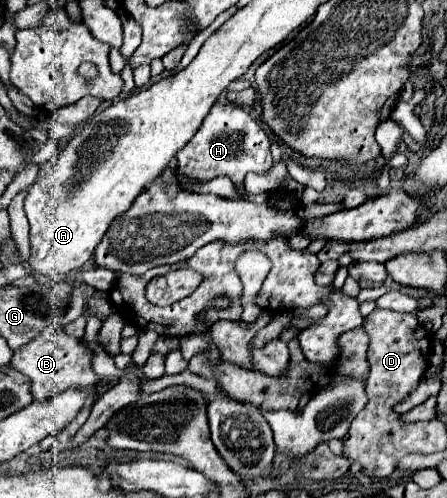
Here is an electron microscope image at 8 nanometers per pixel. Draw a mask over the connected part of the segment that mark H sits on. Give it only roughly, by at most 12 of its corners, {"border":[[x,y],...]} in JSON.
{"border":[[214,104],[176,170],[200,180],[270,170],[270,138]]}

